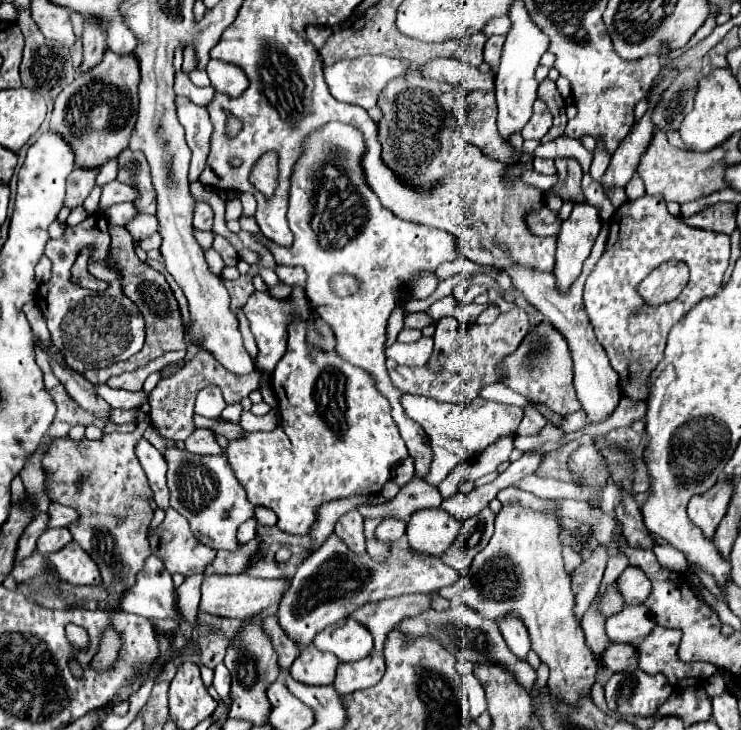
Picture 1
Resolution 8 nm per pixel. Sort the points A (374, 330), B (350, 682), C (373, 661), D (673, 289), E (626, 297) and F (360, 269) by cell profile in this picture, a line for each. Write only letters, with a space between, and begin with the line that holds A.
A F
B C
D
E

